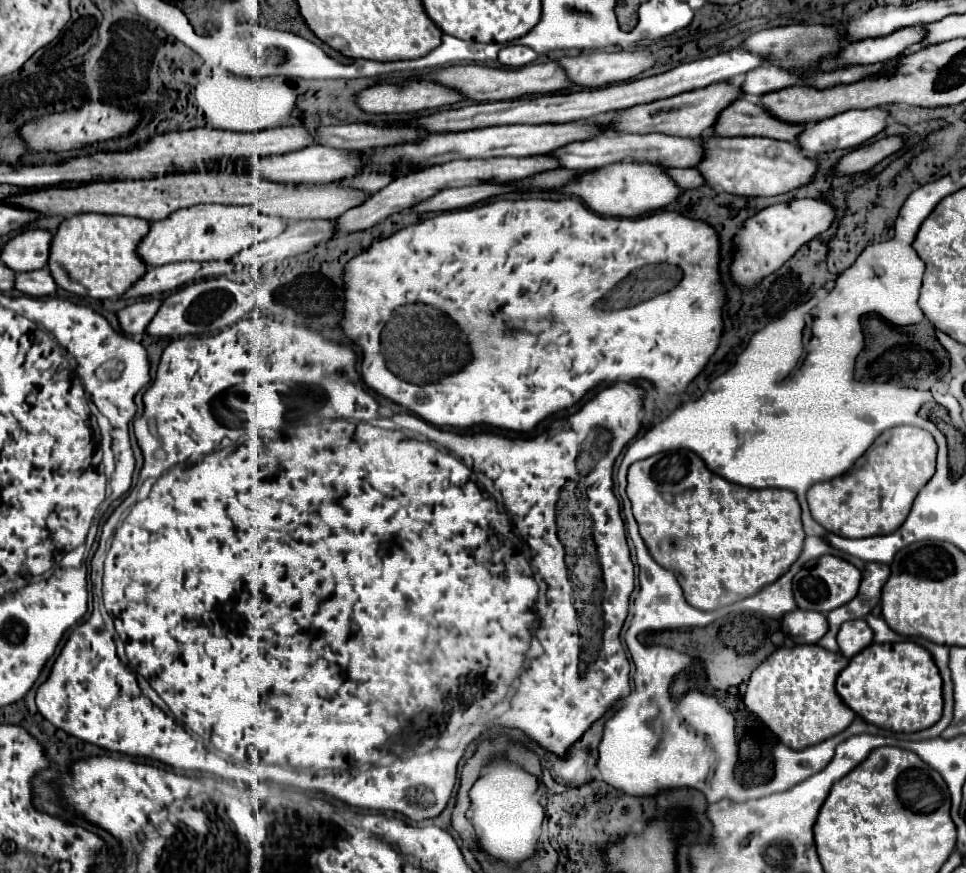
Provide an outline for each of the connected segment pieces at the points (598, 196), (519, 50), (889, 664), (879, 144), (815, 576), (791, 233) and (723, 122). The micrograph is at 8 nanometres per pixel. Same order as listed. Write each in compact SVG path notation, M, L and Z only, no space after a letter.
M619 162L595 172L589 172L589 178L585 182L577 182L573 190L567 190L567 194L575 194L587 202L589 208L603 216L635 216L643 210L655 210L669 206L681 190L673 186L671 178L667 178L665 168L651 166L647 162Z
M505 46L499 52L499 62L511 68L521 68L525 64L531 64L537 60L537 54L529 50L527 46Z
M873 642L849 660L847 668L837 678L837 692L855 714L893 732L925 730L941 718L943 710L939 670L931 654L915 642Z
M891 136L877 140L875 144L855 148L853 152L845 154L833 168L831 176L845 176L845 174L855 174L855 172L865 172L873 168L877 162L881 162L885 156L897 152L903 146L901 136Z
M821 556L821 558L805 564L797 572L797 576L793 578L793 594L795 594L795 602L799 608L827 614L827 612L847 604L849 600L853 600L859 590L859 582L861 582L861 572L853 564L849 564L847 560L837 558L837 556Z
M793 200L789 204L775 204L745 222L737 232L737 252L731 264L731 278L743 288L755 286L761 278L781 268L807 240L829 228L833 220L833 208L825 200Z
M737 98L717 116L713 124L713 134L717 136L765 136L773 140L793 142L803 126L785 124L767 114L759 104Z

